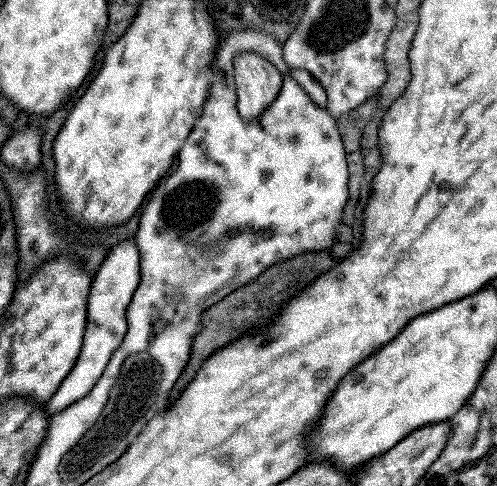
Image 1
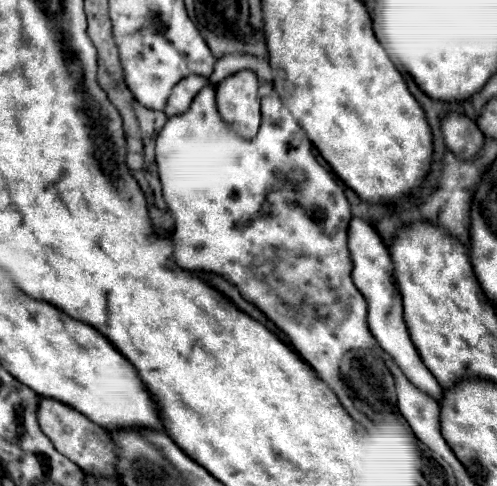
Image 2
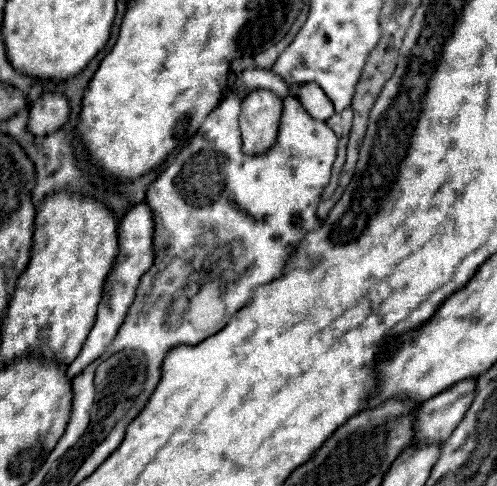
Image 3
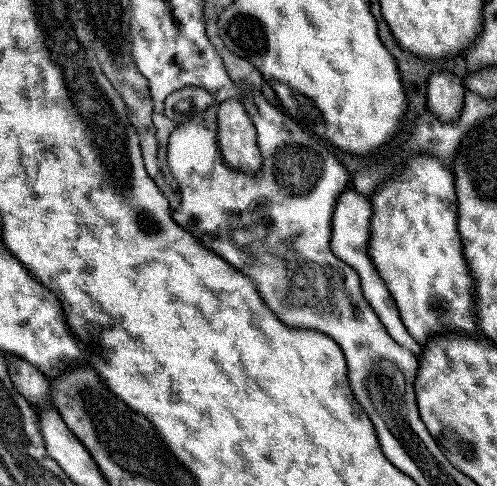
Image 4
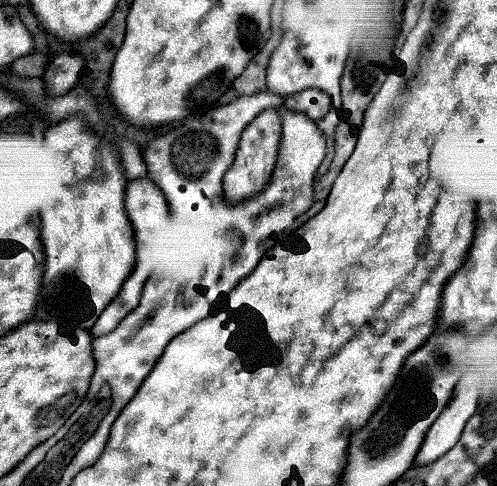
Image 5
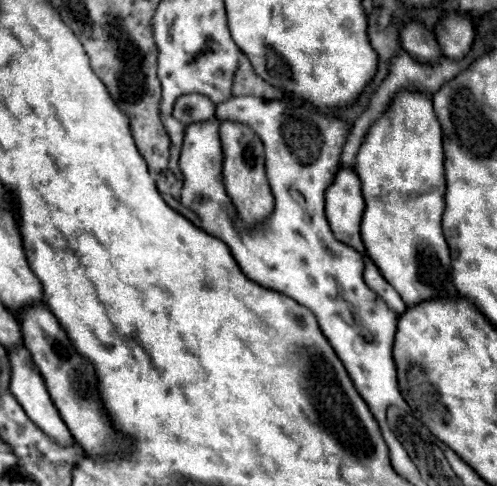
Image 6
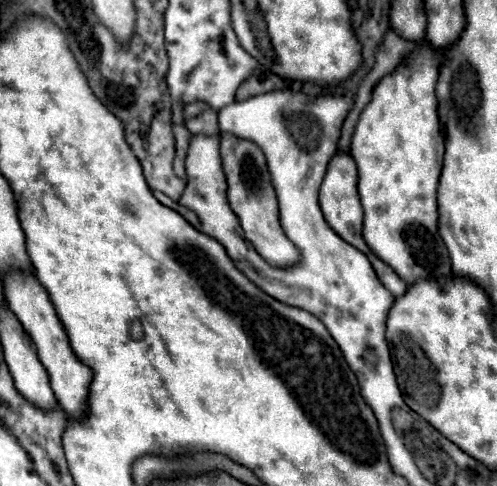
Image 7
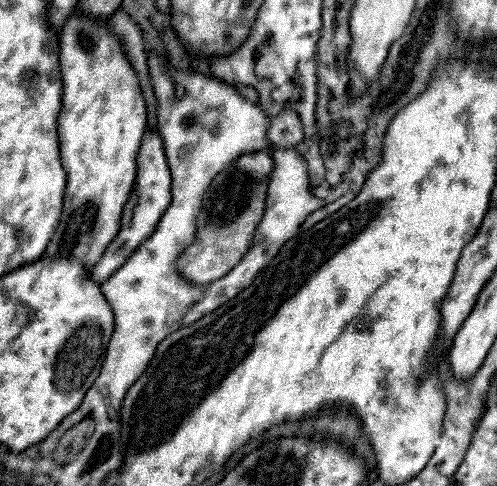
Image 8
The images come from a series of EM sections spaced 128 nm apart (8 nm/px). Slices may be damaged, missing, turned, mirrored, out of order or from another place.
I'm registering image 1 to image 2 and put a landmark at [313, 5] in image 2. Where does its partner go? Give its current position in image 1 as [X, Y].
[184, 3]

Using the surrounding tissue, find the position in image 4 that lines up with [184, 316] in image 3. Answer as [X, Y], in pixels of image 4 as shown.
[312, 316]

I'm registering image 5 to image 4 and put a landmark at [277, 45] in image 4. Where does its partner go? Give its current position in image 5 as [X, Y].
[220, 44]

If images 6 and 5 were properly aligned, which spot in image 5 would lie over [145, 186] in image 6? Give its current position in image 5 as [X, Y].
[348, 182]

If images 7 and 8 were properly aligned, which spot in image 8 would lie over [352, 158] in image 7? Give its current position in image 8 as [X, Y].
[142, 154]

